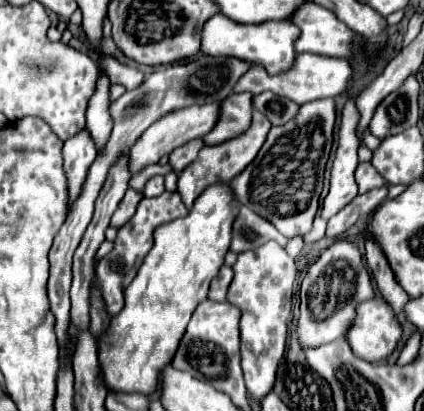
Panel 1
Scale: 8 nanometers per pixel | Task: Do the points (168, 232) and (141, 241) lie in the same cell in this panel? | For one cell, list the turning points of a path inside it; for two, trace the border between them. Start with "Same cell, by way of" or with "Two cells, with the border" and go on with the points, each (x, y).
Two cells, with the border (139, 269), (153, 246), (153, 233), (155, 229), (163, 223), (170, 223), (175, 219), (186, 217), (188, 213)

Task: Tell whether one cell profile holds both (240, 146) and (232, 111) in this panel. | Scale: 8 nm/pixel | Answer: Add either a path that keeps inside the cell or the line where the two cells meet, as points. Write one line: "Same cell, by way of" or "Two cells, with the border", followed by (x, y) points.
Two cells, with the border (205, 145), (220, 145), (225, 141), (230, 141), (246, 133), (250, 129), (255, 111)

